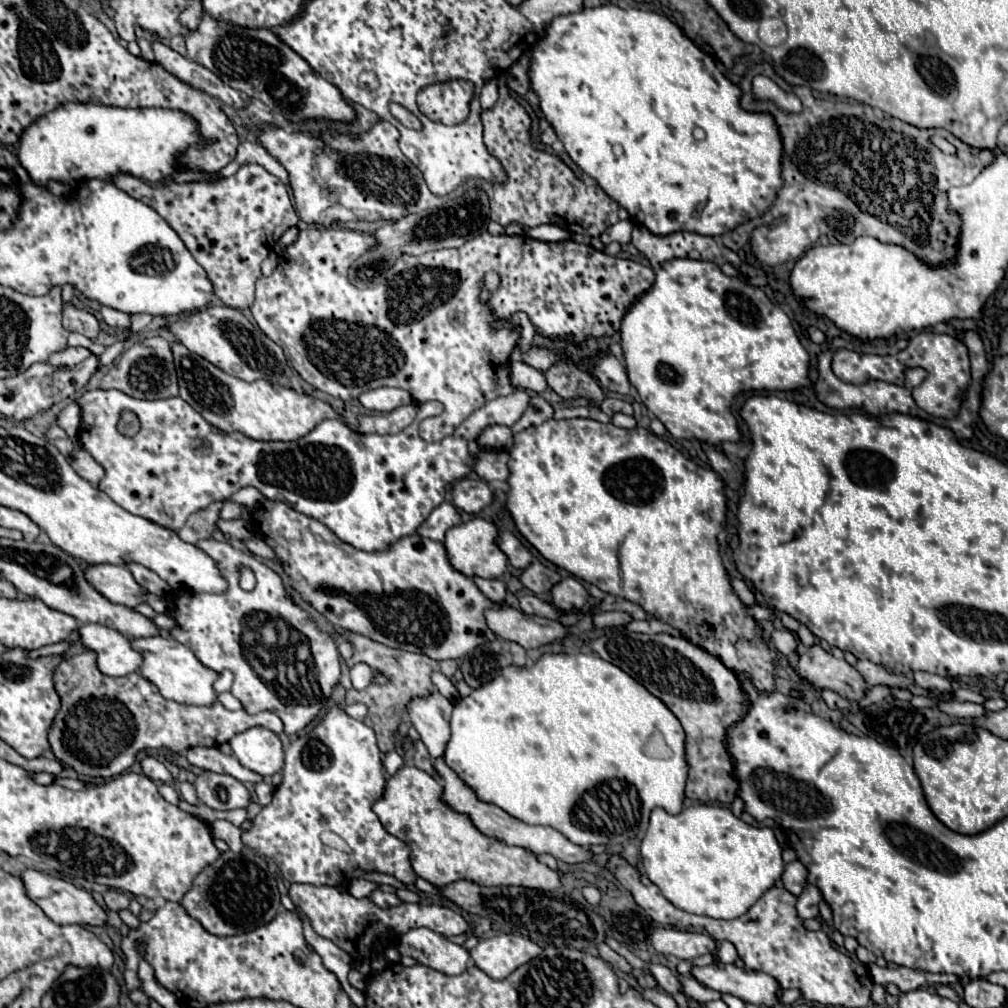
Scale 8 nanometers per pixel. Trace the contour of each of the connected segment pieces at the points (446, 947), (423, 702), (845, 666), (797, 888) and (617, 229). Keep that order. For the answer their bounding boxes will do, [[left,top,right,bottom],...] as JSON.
[[397,927,471,975],[409,691,451,759],[797,645,869,701],[781,861,807,895],[601,221,633,245]]

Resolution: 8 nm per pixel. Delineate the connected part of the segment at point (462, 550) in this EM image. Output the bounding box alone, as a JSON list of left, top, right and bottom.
[445,519,507,579]

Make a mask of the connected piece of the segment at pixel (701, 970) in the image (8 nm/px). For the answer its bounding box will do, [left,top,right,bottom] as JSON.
[691,963,781,1007]

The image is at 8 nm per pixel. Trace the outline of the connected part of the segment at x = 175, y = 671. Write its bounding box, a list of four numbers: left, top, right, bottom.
[131,637,219,705]

